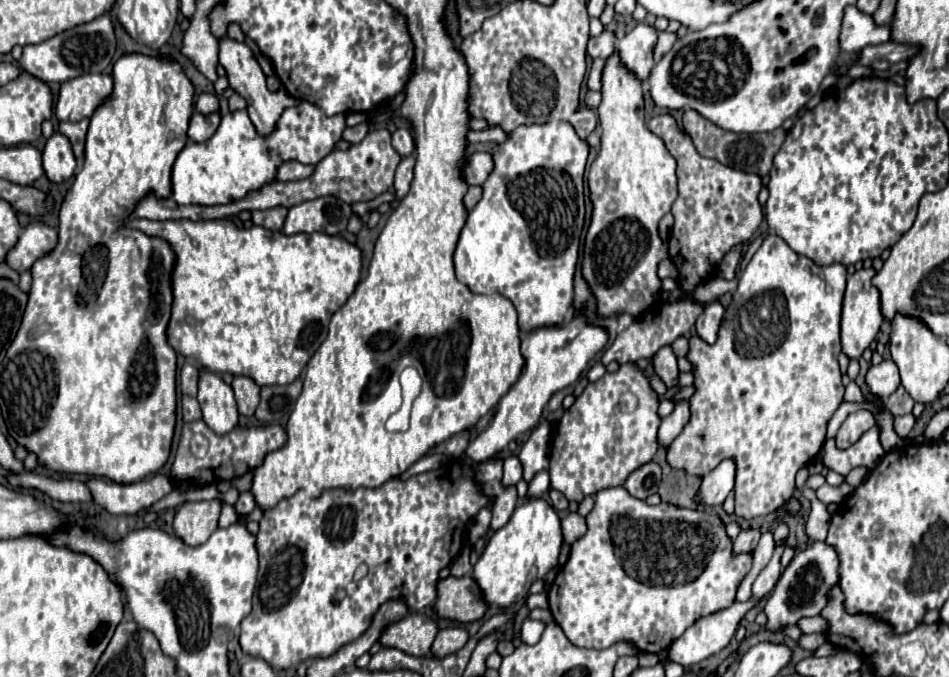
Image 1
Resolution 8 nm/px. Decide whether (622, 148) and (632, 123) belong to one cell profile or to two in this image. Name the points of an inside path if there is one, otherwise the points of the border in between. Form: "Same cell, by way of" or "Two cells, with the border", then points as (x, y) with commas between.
Same cell, by way of (624, 151)

